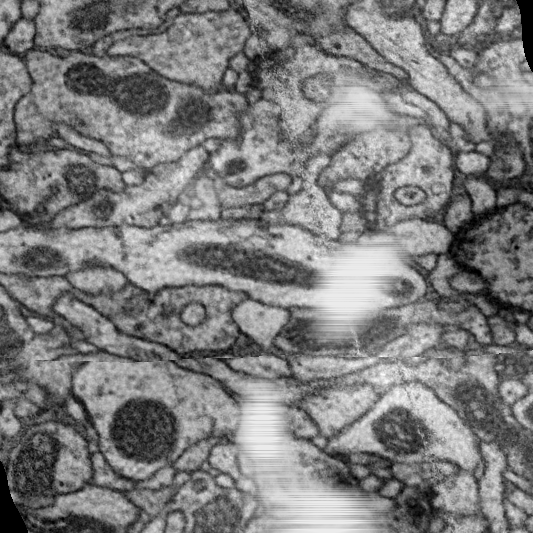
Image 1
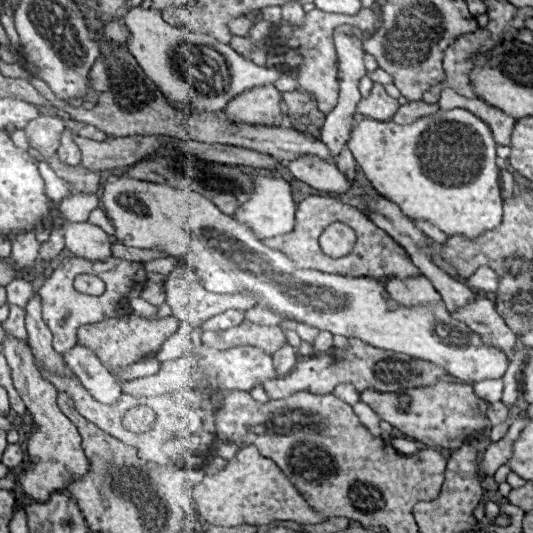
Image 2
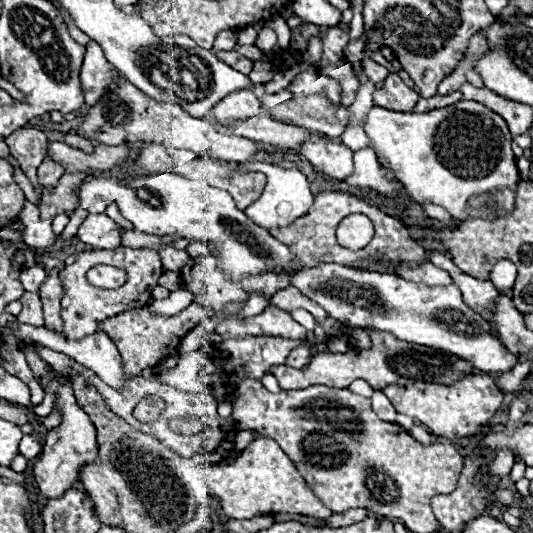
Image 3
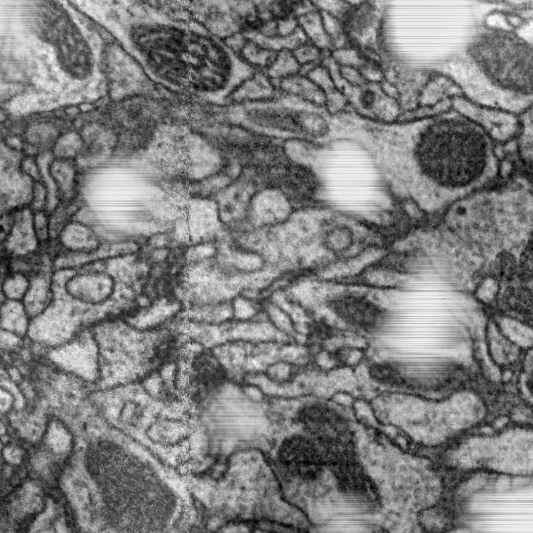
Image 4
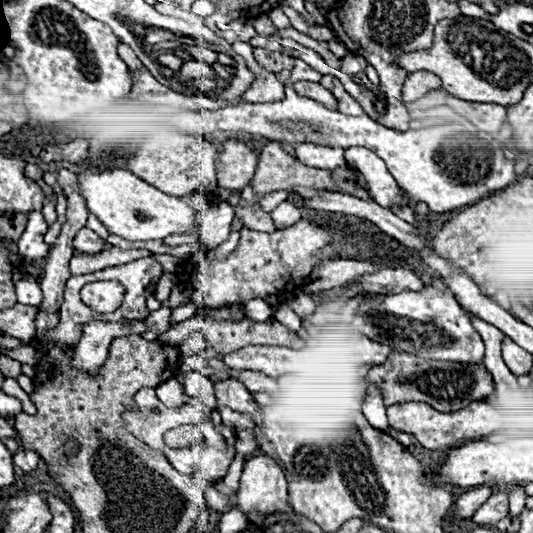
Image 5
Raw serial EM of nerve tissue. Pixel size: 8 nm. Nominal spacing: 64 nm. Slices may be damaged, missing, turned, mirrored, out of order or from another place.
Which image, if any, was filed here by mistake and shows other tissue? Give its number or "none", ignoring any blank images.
none

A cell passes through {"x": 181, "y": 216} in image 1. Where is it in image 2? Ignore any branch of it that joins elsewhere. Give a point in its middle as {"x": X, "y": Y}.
{"x": 325, "y": 341}

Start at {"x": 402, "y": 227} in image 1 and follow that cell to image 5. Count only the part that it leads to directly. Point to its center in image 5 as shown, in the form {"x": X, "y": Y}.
{"x": 86, "y": 242}

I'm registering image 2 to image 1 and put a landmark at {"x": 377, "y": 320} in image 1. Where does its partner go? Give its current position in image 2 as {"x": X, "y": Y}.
{"x": 162, "y": 177}

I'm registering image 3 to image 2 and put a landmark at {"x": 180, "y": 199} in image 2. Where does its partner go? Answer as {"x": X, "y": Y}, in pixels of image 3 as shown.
{"x": 197, "y": 190}

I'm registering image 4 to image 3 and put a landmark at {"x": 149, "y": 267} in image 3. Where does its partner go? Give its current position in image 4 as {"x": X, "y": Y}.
{"x": 132, "y": 276}

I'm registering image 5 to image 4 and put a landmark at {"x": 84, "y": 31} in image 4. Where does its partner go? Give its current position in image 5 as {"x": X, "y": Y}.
{"x": 96, "y": 38}

